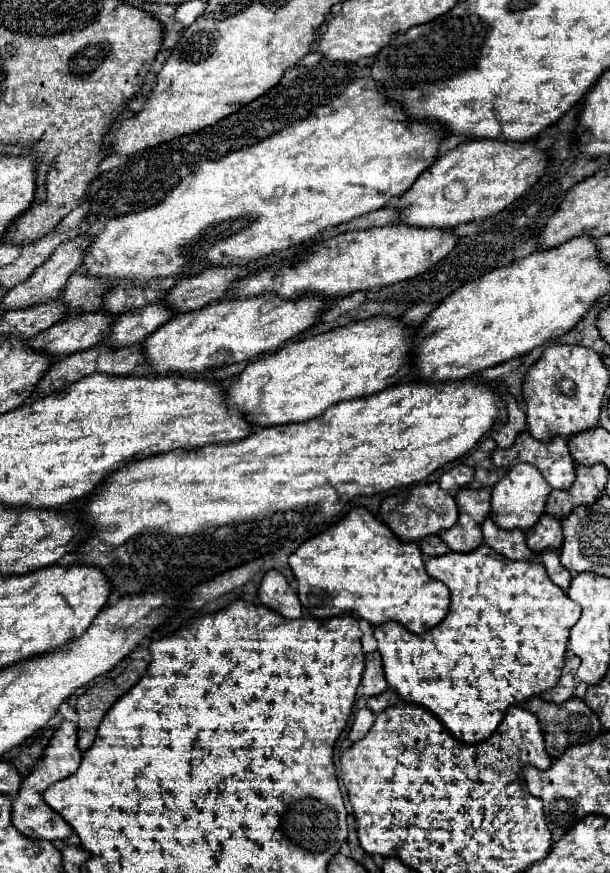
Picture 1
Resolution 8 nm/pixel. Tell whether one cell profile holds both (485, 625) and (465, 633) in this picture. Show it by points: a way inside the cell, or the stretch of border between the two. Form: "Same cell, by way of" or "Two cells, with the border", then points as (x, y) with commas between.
Same cell, by way of (484, 633)

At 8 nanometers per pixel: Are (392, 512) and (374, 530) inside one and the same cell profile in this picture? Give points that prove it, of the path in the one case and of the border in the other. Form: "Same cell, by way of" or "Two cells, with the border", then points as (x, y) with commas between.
Two cells, with the border (379, 516), (380, 520), (385, 522), (385, 525), (397, 536), (397, 539), (405, 543), (417, 542)

